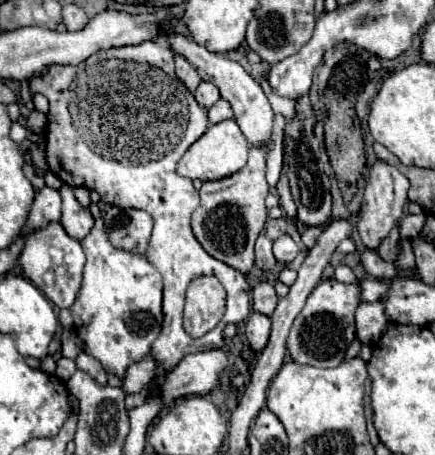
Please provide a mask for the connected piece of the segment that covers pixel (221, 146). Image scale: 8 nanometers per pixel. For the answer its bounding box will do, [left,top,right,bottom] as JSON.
[177,119,249,181]

